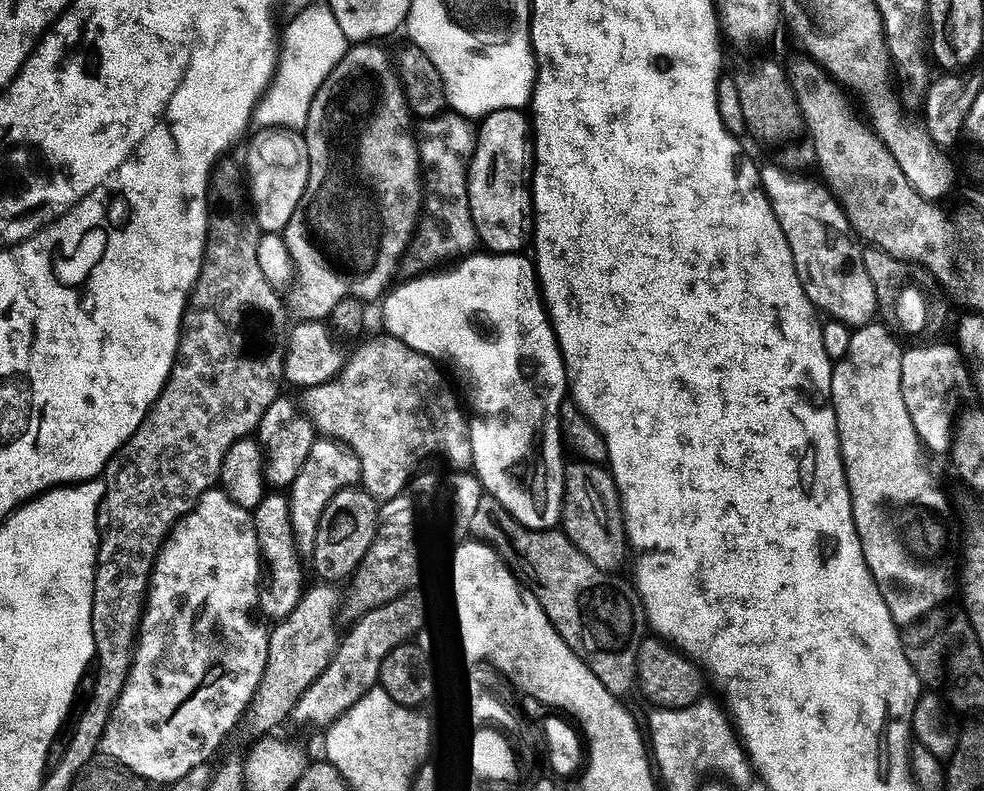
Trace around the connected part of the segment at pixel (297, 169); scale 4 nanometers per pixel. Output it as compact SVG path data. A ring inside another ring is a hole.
M265 128L257 131L255 134L257 136L248 144L248 182L246 178L246 188L249 193L252 191L252 198L250 194L250 212L255 219L257 229L259 229L261 233L276 232L280 234L283 233L284 227L286 227L290 222L290 218L294 214L294 210L298 206L298 202L306 190L306 182L308 181L308 151L306 150L306 142L299 131L291 128Z

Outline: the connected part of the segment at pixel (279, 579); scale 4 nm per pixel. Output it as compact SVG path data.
M265 495L264 499L268 502L265 504L260 500L264 508L258 504L254 508L260 513L260 517L255 520L255 529L259 538L259 547L262 549L262 560L265 565L268 563L268 588L266 584L262 592L262 600L266 608L277 612L277 617L283 618L290 614L290 610L294 610L294 606L298 606L300 593L306 587L304 581L306 572L302 567L302 556L298 551L298 536L293 530L294 521L290 518L290 514L284 518L284 506L288 503L288 497L284 497L283 500L272 500Z

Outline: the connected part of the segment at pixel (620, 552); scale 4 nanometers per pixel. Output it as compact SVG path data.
M587 462L575 463L569 463L564 473L562 531L598 570L616 574L623 564L625 567L630 556L626 546L624 515L618 510L616 484L610 478L607 467Z

